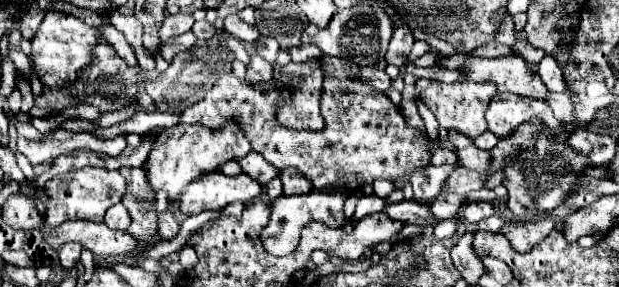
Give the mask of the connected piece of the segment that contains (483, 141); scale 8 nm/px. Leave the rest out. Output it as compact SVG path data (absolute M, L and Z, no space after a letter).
M483 133L483 135L479 135L479 137L473 139L473 143L475 143L479 149L487 149L487 151L491 151L491 149L497 145L497 141L499 141L499 139L495 139L493 133Z

